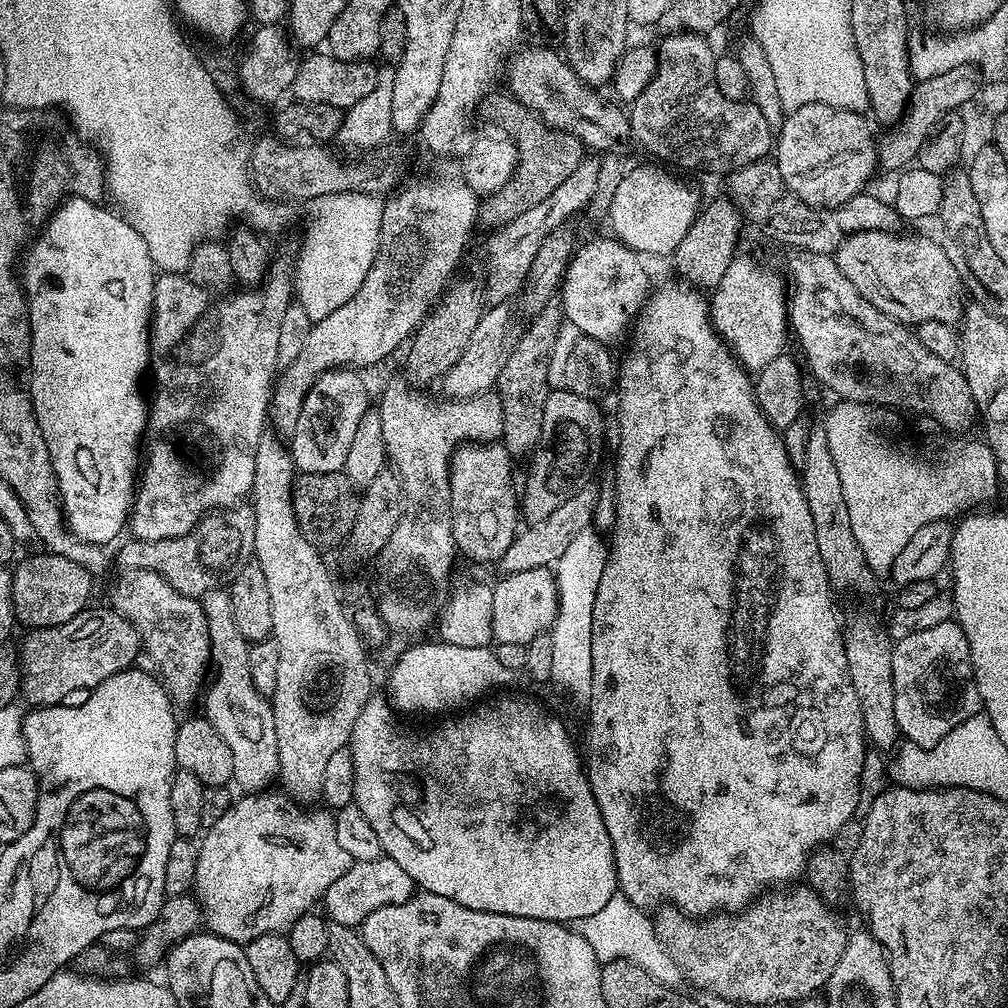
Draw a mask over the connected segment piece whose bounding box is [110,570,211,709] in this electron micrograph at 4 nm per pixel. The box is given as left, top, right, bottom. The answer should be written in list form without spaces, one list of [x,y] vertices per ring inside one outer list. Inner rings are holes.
[[[132,570],[116,584],[111,607],[138,630],[141,647],[156,666],[155,671],[169,699],[177,708],[188,708],[199,699],[211,665],[209,627],[203,603],[187,596],[156,572]]]

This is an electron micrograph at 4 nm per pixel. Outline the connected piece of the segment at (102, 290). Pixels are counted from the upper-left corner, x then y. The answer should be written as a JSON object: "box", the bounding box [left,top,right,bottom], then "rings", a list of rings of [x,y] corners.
{"box":[22,196,158,546],"rings":[[[69,196],[61,203],[23,253],[22,287],[24,299],[28,302],[28,321],[32,331],[32,349],[28,359],[32,377],[26,383],[26,388],[30,393],[36,421],[42,430],[42,438],[46,438],[46,450],[50,450],[50,462],[60,487],[60,502],[64,506],[68,531],[87,544],[108,546],[123,528],[125,531],[129,523],[134,489],[138,483],[138,469],[142,464],[142,441],[146,436],[150,404],[146,399],[145,389],[144,392],[140,389],[140,379],[143,376],[145,379],[150,368],[148,337],[152,323],[152,291],[158,272],[142,234],[138,234],[138,230],[134,230],[134,226],[130,226],[123,215],[117,214],[111,207],[103,208],[102,205],[103,203],[77,196]]]}

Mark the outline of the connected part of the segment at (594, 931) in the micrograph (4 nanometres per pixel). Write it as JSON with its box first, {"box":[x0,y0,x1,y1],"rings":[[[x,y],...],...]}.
{"box":[578,894,681,986],"rings":[[[622,894],[612,896],[610,902],[602,906],[602,910],[590,914],[590,918],[579,920],[578,931],[584,935],[586,942],[590,942],[594,954],[601,962],[625,960],[646,970],[650,978],[654,978],[660,984],[676,986],[681,983],[681,970],[658,938],[653,917],[645,909],[634,906],[630,898]]]}

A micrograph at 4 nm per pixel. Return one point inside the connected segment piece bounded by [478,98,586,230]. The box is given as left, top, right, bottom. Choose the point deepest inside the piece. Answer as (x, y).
(546, 156)

